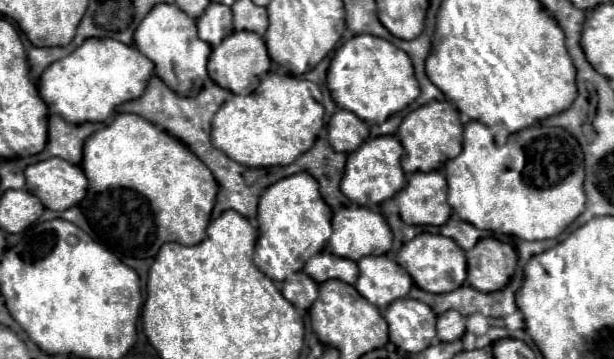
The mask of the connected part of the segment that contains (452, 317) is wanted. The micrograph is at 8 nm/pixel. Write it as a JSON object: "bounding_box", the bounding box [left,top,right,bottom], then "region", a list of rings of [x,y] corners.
{"bounding_box":[437,311,465,341],"region":[[[445,311],[437,317],[437,337],[439,341],[457,341],[465,335],[465,317],[457,311]]]}

